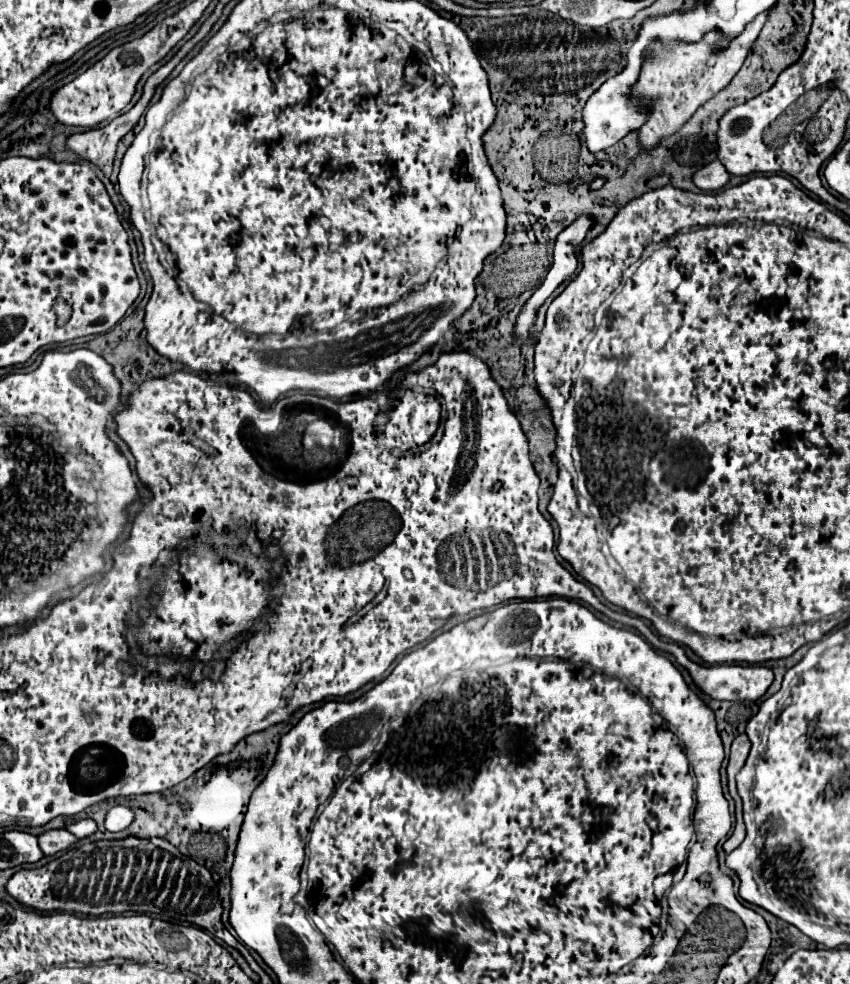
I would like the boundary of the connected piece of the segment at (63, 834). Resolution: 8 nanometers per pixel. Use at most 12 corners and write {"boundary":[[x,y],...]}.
{"boundary":[[48,830],[38,836],[40,850],[52,856],[78,838],[68,830]]}

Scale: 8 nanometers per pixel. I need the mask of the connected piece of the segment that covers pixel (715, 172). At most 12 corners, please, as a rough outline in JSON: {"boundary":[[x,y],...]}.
{"boundary":[[720,162],[696,170],[694,184],[704,192],[724,188],[732,174]]}

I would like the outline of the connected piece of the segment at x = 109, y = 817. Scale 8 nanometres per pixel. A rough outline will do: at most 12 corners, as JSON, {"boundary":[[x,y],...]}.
{"boundary":[[116,804],[106,814],[106,830],[120,832],[132,822],[130,808]]}

